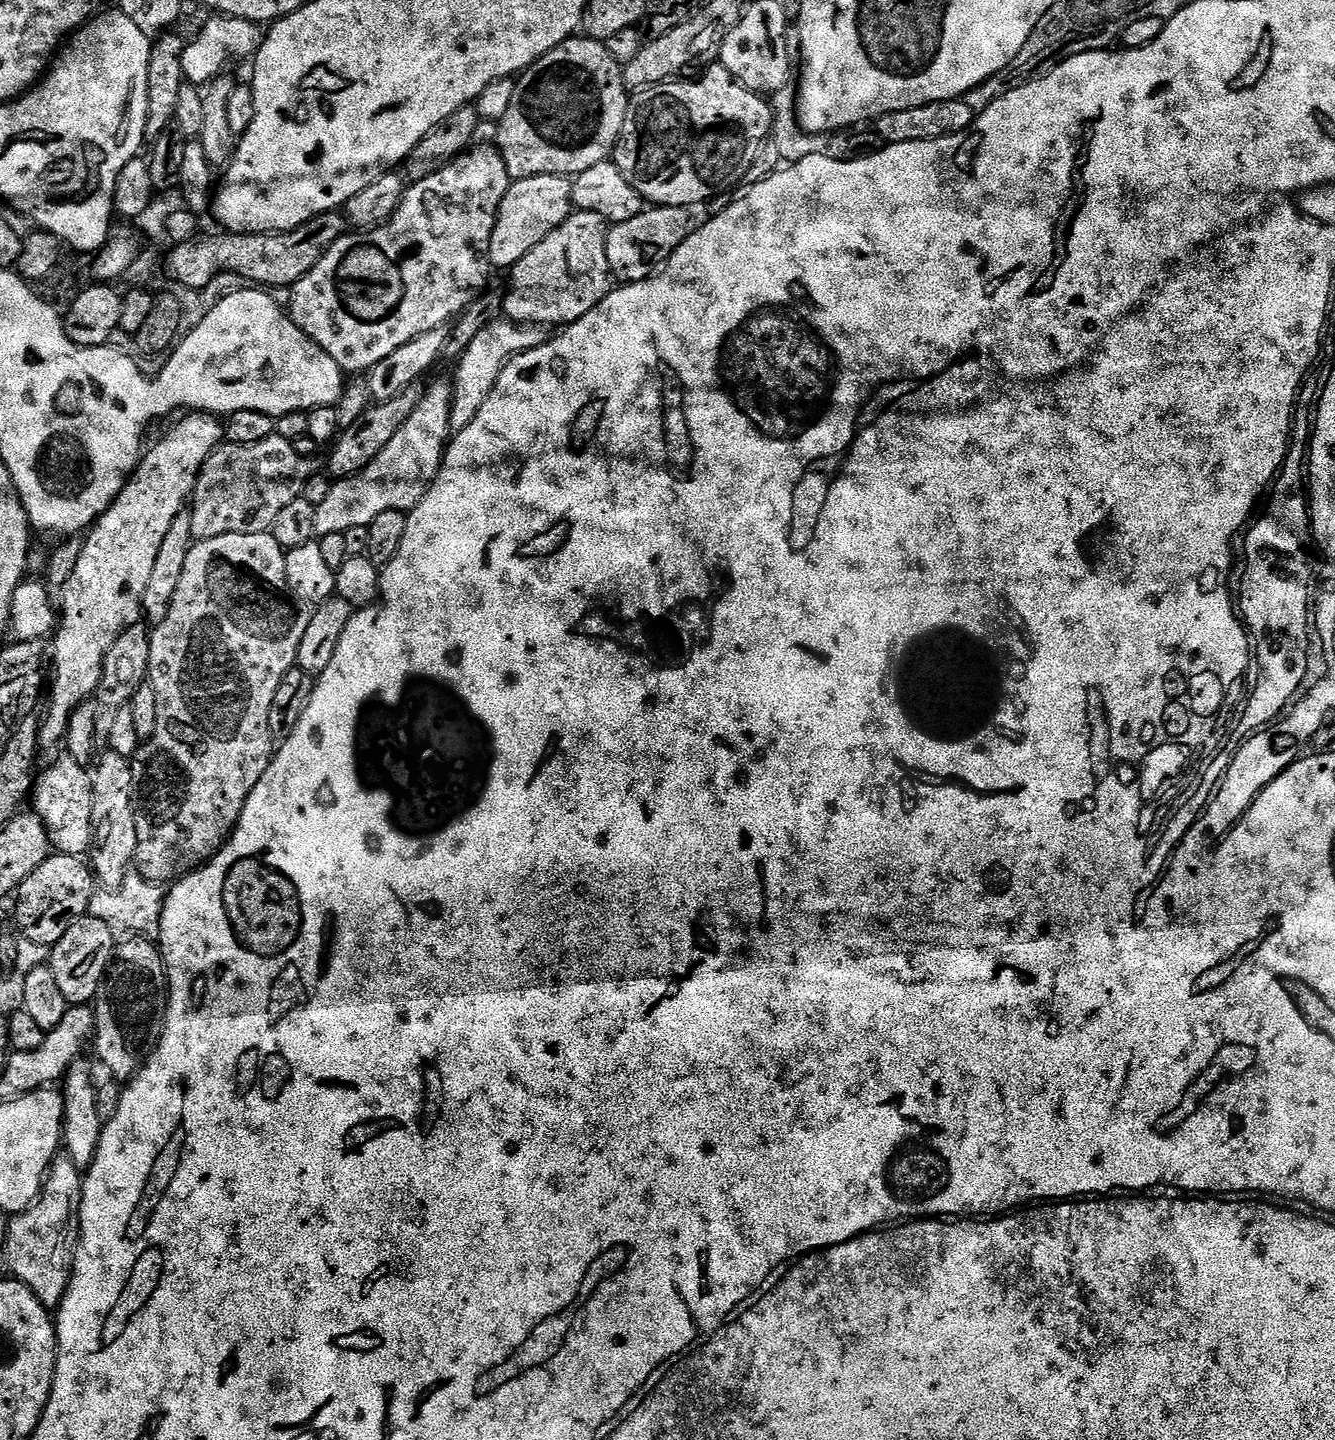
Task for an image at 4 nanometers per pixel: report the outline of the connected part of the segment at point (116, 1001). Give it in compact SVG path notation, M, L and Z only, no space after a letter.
M124 938L116 945L108 975L94 1001L96 1039L94 1052L117 1081L127 1082L143 1068L160 1044L168 1013L168 971L164 955L148 938Z

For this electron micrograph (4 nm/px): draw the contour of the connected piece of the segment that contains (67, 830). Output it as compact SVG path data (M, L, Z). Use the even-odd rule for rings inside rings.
M64 754L48 769L39 773L34 784L34 811L48 827L52 847L62 856L83 857L92 847L92 819L94 818L94 786L92 772L74 757Z

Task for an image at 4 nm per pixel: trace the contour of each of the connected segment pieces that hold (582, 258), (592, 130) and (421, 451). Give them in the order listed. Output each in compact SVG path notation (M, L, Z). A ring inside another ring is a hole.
M579 210L573 211L568 219L562 222L561 225L558 225L548 237L543 238L542 242L538 243L538 246L534 246L521 261L518 261L518 263L510 269L510 275L512 275L512 277L509 278L508 284L506 283L503 315L507 317L507 319L515 320L518 324L535 324L537 326L549 326L548 324L574 326L579 320L584 319L586 314L590 314L594 310L594 306L598 306L606 299L608 293L611 292L614 287L614 277L610 270L610 258L606 258L606 238L608 237L609 227L608 221L602 218L602 214L581 212Z
M577 34L570 40L562 41L557 48L550 50L542 58L538 58L529 68L519 73L516 80L514 98L510 98L510 107L506 114L499 120L499 128L495 138L495 147L500 149L502 158L506 162L506 170L513 181L534 178L535 175L560 175L574 178L579 172L590 170L590 166L598 166L598 162L609 159L616 151L616 144L620 140L620 131L628 113L630 89L624 84L624 70L618 61L610 54L607 43L590 40L583 34Z
M446 379L436 380L424 388L424 397L414 406L414 414L406 418L406 426L390 438L390 446L370 462L357 476L348 476L345 480L336 480L333 488L316 504L314 514L314 530L317 537L326 534L338 534L352 529L353 526L368 526L378 518L378 514L386 514L386 510L398 510L405 514L413 511L416 505L429 495L433 480L440 475L440 464L444 460L444 449L450 440L452 427L452 386Z

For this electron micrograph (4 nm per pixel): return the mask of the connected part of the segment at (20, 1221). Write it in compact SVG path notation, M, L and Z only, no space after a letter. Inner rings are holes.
M67 1154L57 1155L48 1174L40 1196L25 1212L15 1213L8 1224L8 1241L2 1251L8 1259L7 1271L21 1280L45 1308L59 1309L62 1298L72 1281L72 1267L76 1247L80 1241L80 1203L84 1197L82 1169Z

